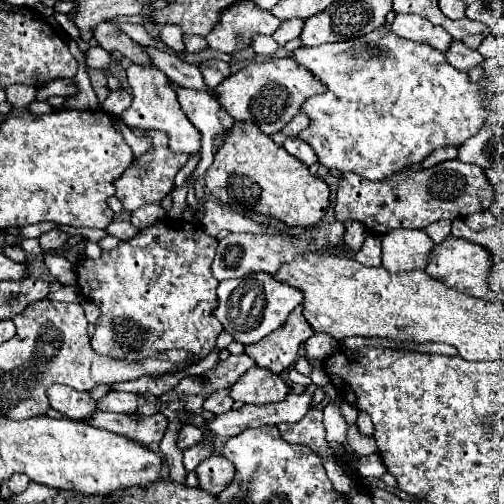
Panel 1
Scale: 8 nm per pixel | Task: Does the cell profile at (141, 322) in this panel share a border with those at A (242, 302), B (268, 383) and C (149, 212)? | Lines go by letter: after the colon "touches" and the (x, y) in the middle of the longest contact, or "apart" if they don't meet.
A: touches (216, 307)
B: apart
C: touches (152, 224)

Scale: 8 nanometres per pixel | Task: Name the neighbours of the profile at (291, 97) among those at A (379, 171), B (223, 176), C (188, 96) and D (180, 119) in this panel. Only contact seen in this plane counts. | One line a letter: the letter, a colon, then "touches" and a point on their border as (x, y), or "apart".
A: touches (313, 76)
B: touches (254, 125)
C: touches (217, 101)
D: apart

